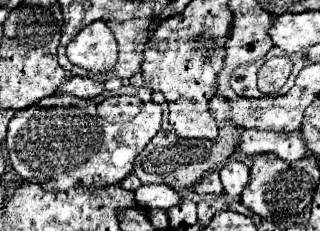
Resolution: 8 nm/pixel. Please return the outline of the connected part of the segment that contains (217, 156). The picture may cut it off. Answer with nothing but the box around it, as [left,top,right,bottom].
[134,96,240,192]

